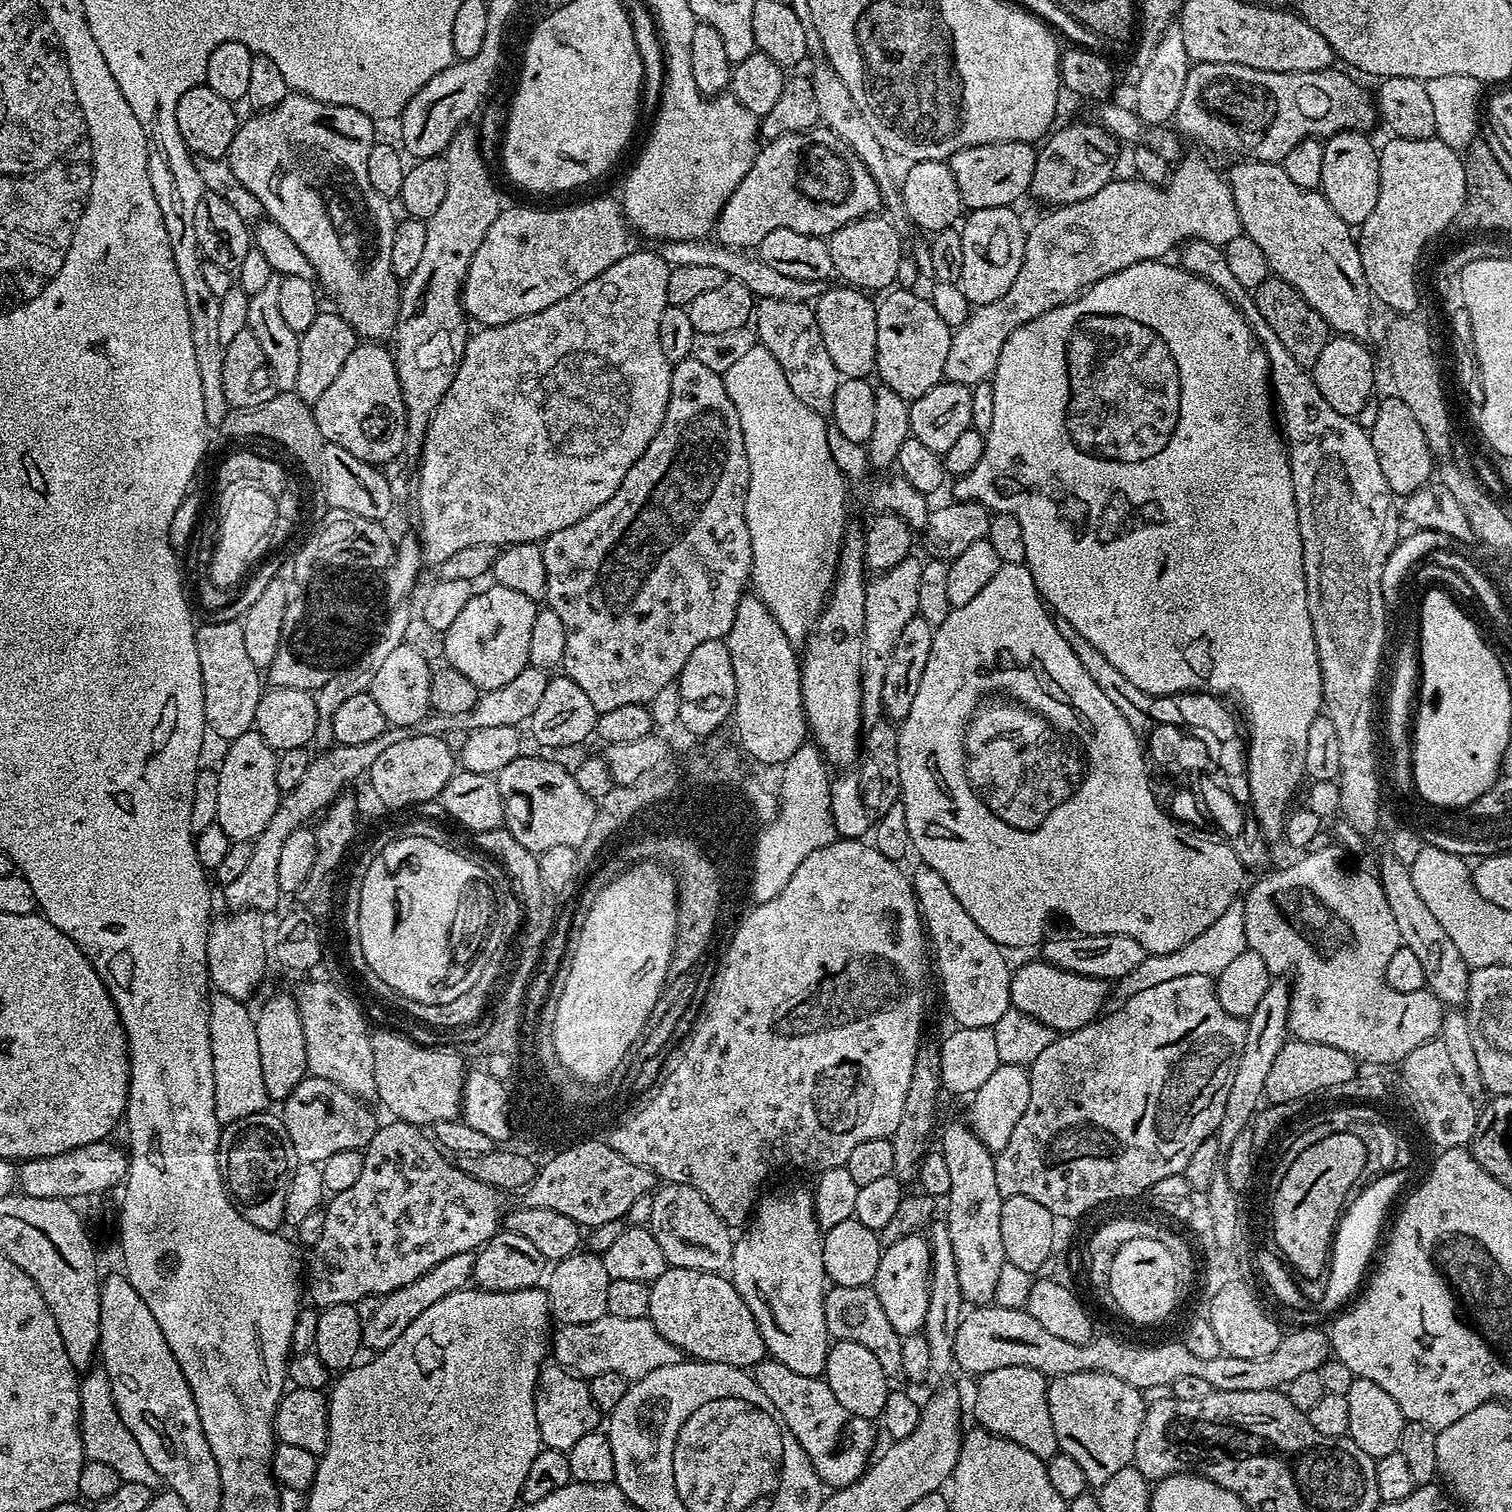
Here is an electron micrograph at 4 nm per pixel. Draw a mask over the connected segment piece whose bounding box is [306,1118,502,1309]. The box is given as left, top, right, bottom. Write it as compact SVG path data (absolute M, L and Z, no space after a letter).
M395 1118L389 1119L387 1122L389 1124L381 1123L377 1127L374 1138L368 1144L368 1147L363 1149L364 1161L362 1162L362 1174L359 1175L359 1179L356 1179L354 1186L351 1186L348 1190L344 1190L342 1193L333 1195L323 1209L322 1238L318 1238L318 1242L311 1245L310 1252L312 1252L312 1257L309 1260L307 1257L306 1260L306 1296L307 1299L309 1296L313 1300L311 1303L317 1309L329 1308L335 1304L359 1305L361 1303L360 1300L366 1299L367 1296L379 1298L385 1296L388 1292L398 1290L398 1286L406 1286L408 1282L414 1282L416 1278L422 1278L422 1274L426 1274L426 1270L438 1266L438 1262L442 1262L445 1258L450 1258L453 1254L476 1252L491 1236L496 1235L498 1225L501 1223L502 1211L500 1212L500 1200L498 1198L500 1196L498 1195L497 1189L476 1181L474 1177L468 1176L462 1169L458 1168L437 1147L433 1137L421 1125L407 1124L404 1120L397 1120Z

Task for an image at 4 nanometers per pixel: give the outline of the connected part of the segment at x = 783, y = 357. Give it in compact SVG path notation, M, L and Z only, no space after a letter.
M760 300L754 308L754 325L759 347L770 350L794 390L794 398L819 416L831 417L834 406L834 390L841 382L840 371L830 359L826 342L822 342L822 330L818 330L816 309L811 303L790 302L789 300Z

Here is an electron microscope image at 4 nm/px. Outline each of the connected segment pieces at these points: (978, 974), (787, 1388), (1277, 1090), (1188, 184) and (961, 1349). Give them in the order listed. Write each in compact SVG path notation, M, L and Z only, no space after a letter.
M917 863L916 873L911 873L912 889L916 891L916 900L920 903L920 914L924 921L927 939L930 941L931 951L934 953L934 972L940 975L940 988L944 991L944 1002L948 1006L948 1012L956 1019L955 1023L962 1028L990 1028L992 1029L998 1022L998 1018L1002 1018L1002 1014L1006 1014L1006 1010L1012 1007L1012 974L1013 969L1008 968L1008 960L1005 949L992 941L991 935L986 930L982 930L982 926L978 926L978 922L974 918L970 918L970 914L966 914L966 906L962 906L962 902L958 902L958 898L954 898L954 890L950 890L950 886L946 886L946 878L942 878L942 874L938 874L938 870L934 870L926 863Z
M771 1358L756 1365L754 1375L762 1394L766 1394L766 1398L774 1402L778 1414L786 1418L790 1434L798 1438L825 1486L832 1490L845 1488L863 1476L874 1456L872 1447L876 1444L877 1429L873 1421L850 1414L850 1410L834 1398L834 1390L830 1390L827 1380L820 1376L794 1374L790 1366Z
M1292 1038L1282 1046L1282 1050L1278 1050L1278 1058L1274 1058L1270 1066L1264 1095L1268 1104L1296 1104L1315 1092L1324 1092L1327 1088L1338 1090L1346 1082L1357 1079L1356 1068L1357 1061L1334 1046L1311 1044L1308 1040Z
M1203 151L1200 152L1192 152L1189 156L1187 153L1171 169L1163 186L1148 184L1139 178L1114 178L1106 186L1102 186L1098 194L1082 202L1061 204L1045 211L1048 213L1033 228L1031 225L1027 229L1026 254L1022 258L1022 270L1018 270L1018 278L1014 278L1014 286L1010 286L1010 290L1006 290L1006 294L1002 294L1002 298L995 302L973 307L972 313L965 318L964 325L953 331L950 351L946 354L944 380L949 384L969 386L985 383L998 366L998 354L1002 354L1002 346L1006 346L1009 334L1018 330L1018 326L1076 299L1094 282L1118 270L1126 270L1126 266L1167 257L1166 254L1172 247L1175 249L1185 241L1201 240L1223 246L1230 242L1230 238L1238 238L1242 229L1238 206L1234 206L1232 185L1223 175L1216 173L1215 166L1203 156Z
M995 1302L972 1306L960 1318L958 1334L954 1338L954 1364L964 1372L983 1374L998 1370L1001 1366L1030 1366L1044 1376L1055 1378L1079 1372L1105 1372L1122 1378L1130 1386L1167 1389L1174 1378L1182 1374L1202 1378L1210 1382L1213 1390L1277 1390L1287 1386L1302 1374L1319 1372L1332 1356L1329 1333L1320 1328L1296 1328L1281 1335L1278 1347L1266 1358L1234 1358L1220 1355L1218 1358L1197 1358L1186 1350L1183 1342L1176 1344L1120 1344L1116 1336L1100 1336L1085 1344L1065 1342L1050 1330L1045 1330L1024 1308L1007 1308Z

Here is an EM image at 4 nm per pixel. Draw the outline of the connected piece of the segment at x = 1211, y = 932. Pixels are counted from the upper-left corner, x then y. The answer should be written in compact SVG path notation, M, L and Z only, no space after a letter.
M1238 898L1234 902L1230 902L1230 906L1226 906L1226 911L1219 916L1218 922L1214 922L1214 926L1202 930L1202 934L1198 934L1198 938L1194 938L1194 942L1186 942L1186 946L1182 946L1170 954L1145 955L1143 962L1135 970L1130 970L1130 974L1115 981L1115 995L1117 992L1120 995L1119 999L1126 1001L1134 998L1134 994L1138 994L1142 990L1150 990L1162 982L1171 982L1173 978L1183 978L1186 974L1218 977L1222 974L1222 970L1226 970L1226 965L1232 959L1238 958L1238 954L1242 954L1247 948L1244 901Z

